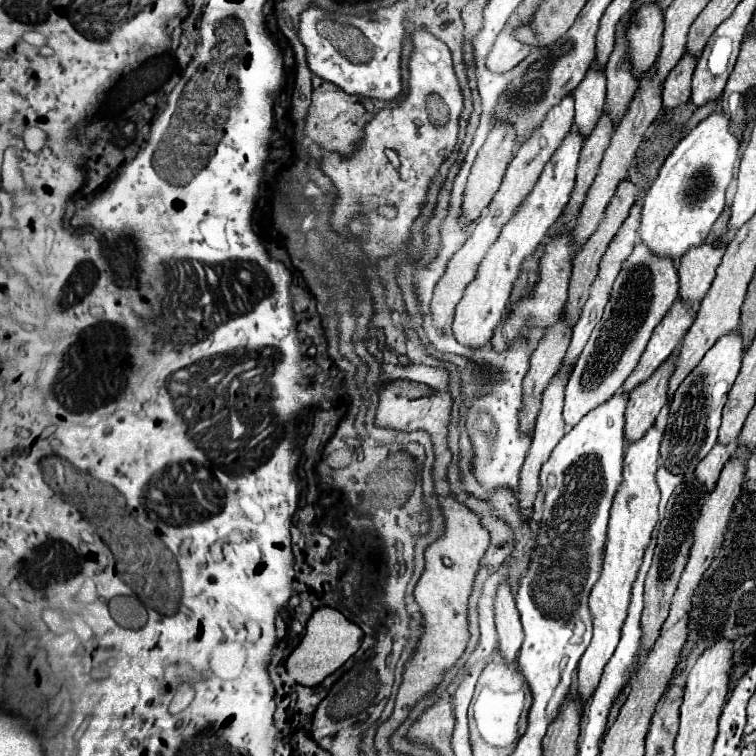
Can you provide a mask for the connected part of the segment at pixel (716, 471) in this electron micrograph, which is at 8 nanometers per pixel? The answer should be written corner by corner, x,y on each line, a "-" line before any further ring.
715,444
715,448
703,458
703,462
697,464
695,476
705,486
707,492
713,492
715,490
717,480
719,480
719,474
721,474
721,470
723,470
723,466
725,466
727,460
729,460
727,448
721,446
721,444

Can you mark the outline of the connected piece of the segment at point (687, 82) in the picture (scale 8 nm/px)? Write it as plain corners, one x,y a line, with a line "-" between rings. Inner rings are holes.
683,56
681,62
671,70
667,80
663,82
663,108
671,110
681,102
691,100
691,76
695,70
695,60

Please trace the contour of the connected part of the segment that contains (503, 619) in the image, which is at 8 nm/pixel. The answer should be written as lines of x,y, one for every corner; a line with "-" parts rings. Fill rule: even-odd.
507,580
499,584
495,594
495,626
499,634
501,656
507,662
513,662
523,644
523,630
521,630
519,614
515,608
515,598

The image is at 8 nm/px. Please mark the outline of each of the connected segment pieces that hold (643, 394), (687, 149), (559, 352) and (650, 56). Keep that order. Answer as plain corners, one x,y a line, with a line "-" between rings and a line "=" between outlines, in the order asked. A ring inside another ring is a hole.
673,352
673,356
669,356
669,360
665,360
665,364
659,366
649,380
645,380
645,384
641,384
629,394
623,428
627,444
637,442
637,438
643,438
645,430
655,424
659,410
667,402
667,380
675,368
675,362
677,352
=
715,112
693,128
667,156
657,180
647,190
639,226
641,242
657,256
673,260
679,260
689,248
699,246
723,212
725,194
733,180
739,156
741,142
731,132
731,122
725,114
=
565,316
539,340
533,356
531,356
531,368
523,382
523,394
525,394
525,410
521,410
521,430
533,430
537,420
537,410
541,410
541,394
545,390
545,384
557,374
561,368
565,350
571,340
571,328
565,322
=
647,2
637,12
637,26
629,26
627,30
629,42
629,62
633,68
633,76
639,80
643,72
647,72
655,62
661,50
663,36
663,12
657,2

